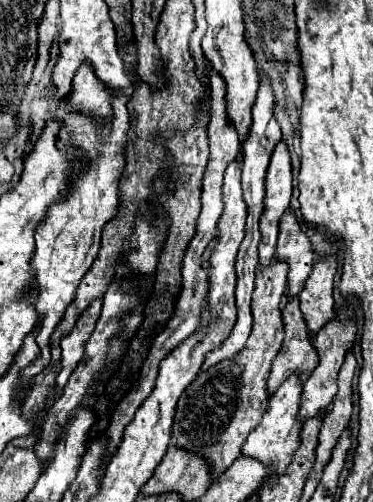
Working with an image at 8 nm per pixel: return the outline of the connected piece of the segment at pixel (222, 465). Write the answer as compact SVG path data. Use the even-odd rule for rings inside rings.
M273 257L271 265L261 265L255 271L255 291L251 301L251 313L253 313L253 329L247 341L247 347L229 363L219 363L211 367L209 371L201 373L181 395L173 419L173 439L179 447L187 451L195 451L203 455L205 459L211 459L211 469L219 475L225 471L241 453L241 445L245 443L251 429L259 425L259 419L267 405L267 377L271 371L271 361L281 349L283 341L283 315L281 315L281 301L287 285L287 263Z

